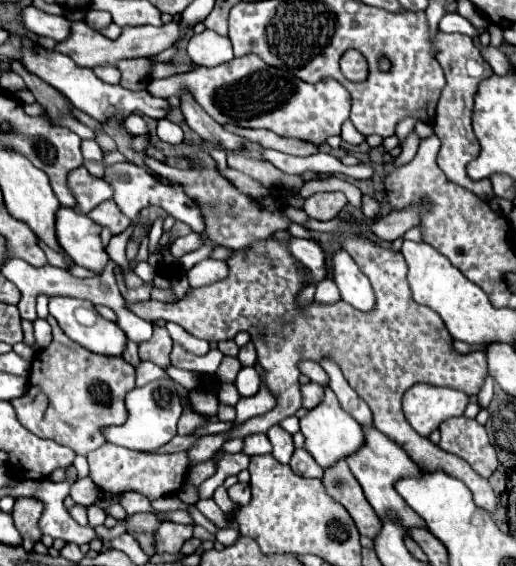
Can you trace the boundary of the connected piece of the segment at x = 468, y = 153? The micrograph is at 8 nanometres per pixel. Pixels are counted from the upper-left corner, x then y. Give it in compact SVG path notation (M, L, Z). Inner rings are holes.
M440 33L436 35L434 39L434 45L438 49L438 63L442 65L444 69L444 75L446 75L446 85L444 85L444 91L440 95L440 101L438 101L438 109L436 109L436 119L434 119L434 133L438 133L438 137L442 139L442 149L438 153L438 167L446 173L446 177L452 181L452 183L458 183L462 187L468 187L468 175L466 175L466 163L472 161L476 155L478 155L478 141L474 137L474 131L472 131L472 105L474 105L474 95L476 95L476 89L478 89L478 83L486 77L492 75L492 69L486 61L482 61L478 55L478 47L476 43L468 37L468 35L462 35L462 33ZM470 59L476 59L480 65L482 65L482 75L470 75L468 73L468 61Z

